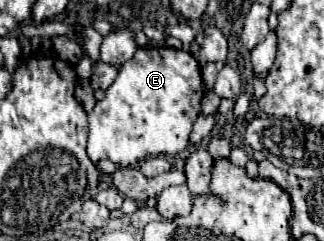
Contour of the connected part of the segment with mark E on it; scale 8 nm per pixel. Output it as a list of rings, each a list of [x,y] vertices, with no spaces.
[[[141,47],[107,89],[105,99],[97,101],[89,113],[87,153],[93,163],[111,159],[121,167],[133,167],[147,157],[177,155],[189,143],[189,133],[199,117],[205,85],[199,61],[171,47]]]

